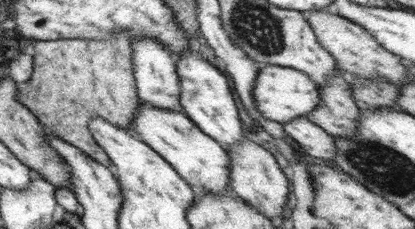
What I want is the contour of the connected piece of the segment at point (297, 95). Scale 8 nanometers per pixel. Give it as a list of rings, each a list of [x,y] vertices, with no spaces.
[[[264,65],[265,68],[259,70],[255,79],[253,89],[253,100],[256,109],[267,120],[273,120],[283,124],[297,117],[307,117],[310,112],[318,106],[320,101],[319,85],[311,80],[304,72],[294,68],[285,68],[275,65]]]

